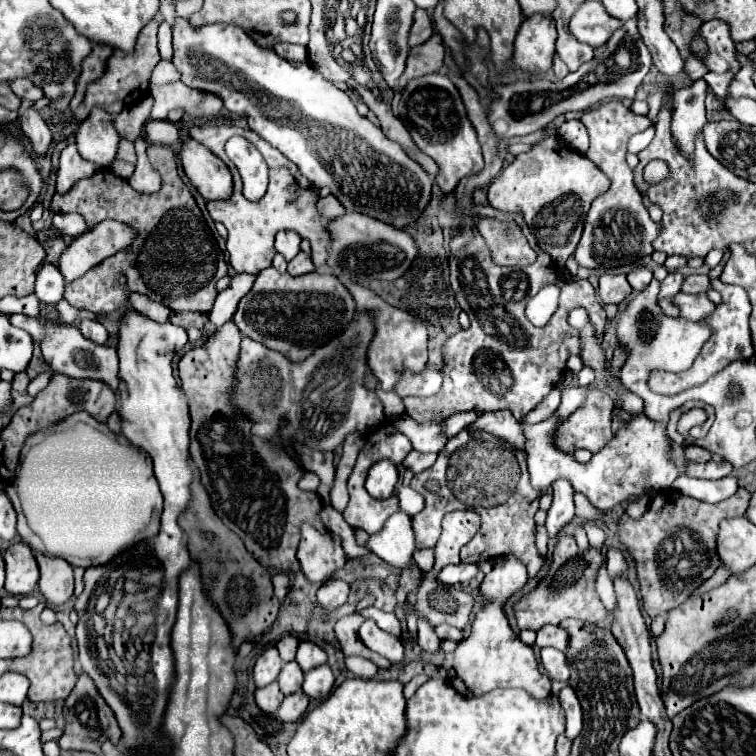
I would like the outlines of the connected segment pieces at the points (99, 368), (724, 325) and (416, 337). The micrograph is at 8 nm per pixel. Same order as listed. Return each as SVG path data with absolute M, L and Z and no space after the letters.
M11 314L9 322L17 328L23 328L31 334L35 342L39 342L45 362L51 366L51 370L59 374L67 374L73 378L95 378L105 380L115 392L117 392L117 350L111 346L101 346L91 340L87 340L77 326L73 324L59 324L45 320L41 316L25 316L25 314Z
M711 280L711 286L721 294L721 304L715 306L711 316L705 318L705 324L711 326L711 338L703 344L699 356L695 358L693 366L685 372L673 374L665 370L653 370L649 374L649 388L657 394L677 394L687 388L699 386L707 382L707 378L715 376L719 370L729 366L735 360L747 360L755 354L755 348L749 338L749 298L747 292L741 286L731 286L723 284L721 280Z
M357 283L349 284L346 287L349 288L349 292L353 294L353 298L357 302L357 310L369 310L375 314L377 332L375 332L375 338L369 346L369 368L377 376L381 388L393 390L395 382L399 382L403 372L419 374L419 370L423 370L428 362L429 337L427 328L419 320L411 318L411 314L389 306L385 300L375 296L369 288L359 286Z

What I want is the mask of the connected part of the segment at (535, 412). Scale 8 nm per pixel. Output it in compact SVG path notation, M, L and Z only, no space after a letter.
M555 388L537 408L533 408L525 418L520 421L522 428L525 427L525 424L535 424L535 422L541 422L541 420L547 420L559 406L559 398L561 398L561 392L559 388Z

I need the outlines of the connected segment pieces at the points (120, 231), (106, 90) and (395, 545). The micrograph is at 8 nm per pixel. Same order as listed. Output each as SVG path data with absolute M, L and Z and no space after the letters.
M103 220L95 228L73 238L59 258L59 270L65 282L81 278L101 260L127 248L135 240L135 230L117 220Z
M151 20L141 30L133 54L123 54L121 50L115 50L113 52L113 56L107 62L107 70L105 70L103 78L99 78L97 82L93 82L89 86L87 96L83 100L83 106L79 106L77 112L73 114L73 122L83 122L93 108L103 108L111 116L117 116L123 108L127 108L135 100L139 100L139 98L145 100L149 96L149 78L151 78L153 68L161 60L159 58L159 50L157 50L157 26L159 26L159 22L157 20Z
M401 510L391 514L387 518L383 530L379 534L371 534L369 540L365 542L365 548L385 562L405 568L415 552L415 538L413 538L413 528L411 528L411 518L403 514Z

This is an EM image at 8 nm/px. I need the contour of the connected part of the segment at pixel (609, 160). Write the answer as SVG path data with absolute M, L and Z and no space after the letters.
M611 100L597 108L585 110L581 114L581 122L587 126L591 136L591 146L585 156L591 158L591 162L595 162L595 166L607 174L611 188L591 204L585 218L583 236L573 258L583 268L619 268L633 264L653 252L653 240L661 232L661 222L651 220L643 204L643 196L633 184L633 170L625 162L627 140L633 134L649 128L651 120L631 112L631 108L623 106L621 100Z

